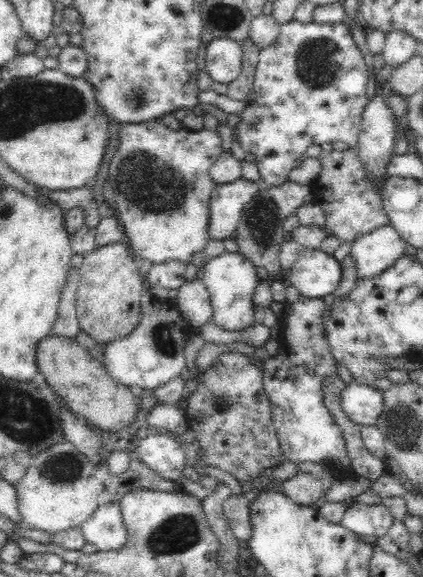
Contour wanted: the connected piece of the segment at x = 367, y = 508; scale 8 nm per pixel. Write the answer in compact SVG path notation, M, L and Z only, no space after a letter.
M355 502L346 510L341 524L359 537L367 535L381 538L385 536L394 519L393 513L382 503L369 505Z

